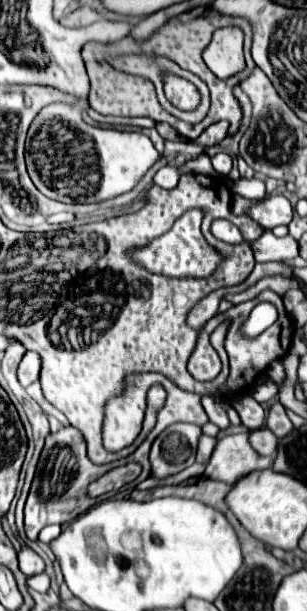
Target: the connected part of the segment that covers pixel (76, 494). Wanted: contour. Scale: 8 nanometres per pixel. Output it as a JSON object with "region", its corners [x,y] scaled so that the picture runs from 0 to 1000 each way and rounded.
{"region":[[[221,697],[182,710],[163,710],[150,717],[150,730],[137,736],[117,779],[78,828],[78,867],[91,884],[117,884],[124,871],[156,858],[221,858],[261,841],[274,841],[287,831],[313,825],[306,815],[280,815],[274,799],[287,789],[313,786],[326,776],[358,769],[365,763],[313,763],[280,750],[280,723],[267,720],[267,710]]]}

